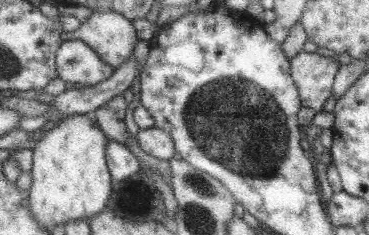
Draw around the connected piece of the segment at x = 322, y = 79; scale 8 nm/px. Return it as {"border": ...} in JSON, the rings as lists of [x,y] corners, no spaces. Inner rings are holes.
{"border":[[[300,51],[289,60],[289,73],[299,94],[301,106],[322,111],[322,104],[331,95],[334,75],[340,64],[335,59],[313,52]]]}

